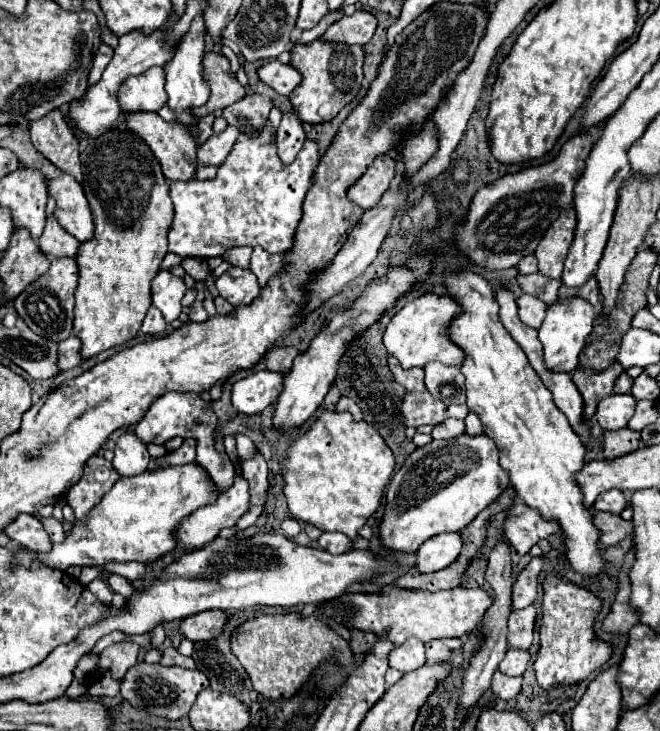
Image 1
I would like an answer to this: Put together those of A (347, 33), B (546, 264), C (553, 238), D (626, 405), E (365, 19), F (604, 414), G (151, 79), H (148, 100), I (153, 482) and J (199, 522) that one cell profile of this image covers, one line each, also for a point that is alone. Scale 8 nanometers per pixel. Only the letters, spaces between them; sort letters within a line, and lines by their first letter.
A E
B C
D F
G H
I
J

